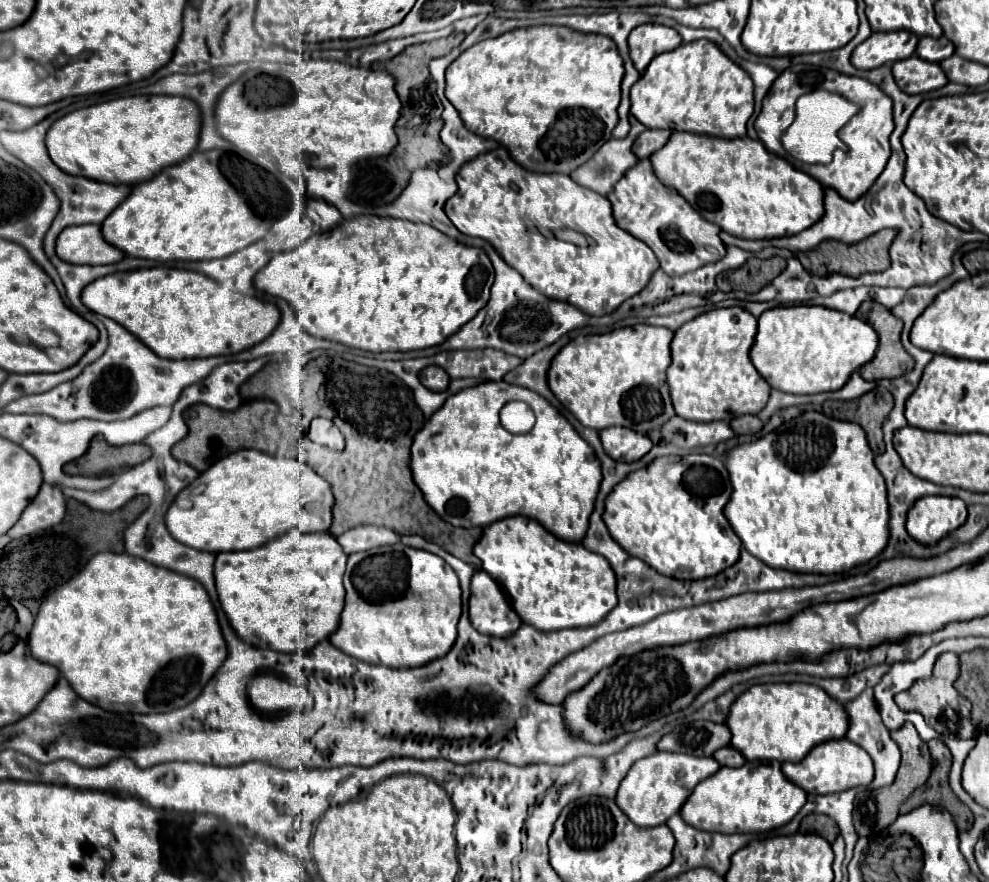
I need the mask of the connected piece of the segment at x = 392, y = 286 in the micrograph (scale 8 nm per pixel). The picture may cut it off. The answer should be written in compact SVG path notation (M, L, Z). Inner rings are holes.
M357 216L353 220L343 220L341 224L337 224L337 228L331 228L329 232L313 234L309 240L305 240L295 250L275 254L269 260L269 264L257 272L255 288L263 290L271 296L285 298L289 304L293 304L297 310L301 328L311 336L341 342L349 348L359 348L359 350L369 350L369 352L389 352L389 350L409 352L409 350L421 350L421 348L437 346L437 344L445 342L451 334L455 334L463 324L467 324L487 304L493 278L495 278L495 270L493 270L493 264L491 264L491 260L483 248L473 248L473 246L465 246L457 240L449 240L449 236L445 236L443 232L437 232L437 228L429 228L429 224L417 224L417 222L409 222L409 220L381 218L381 216Z

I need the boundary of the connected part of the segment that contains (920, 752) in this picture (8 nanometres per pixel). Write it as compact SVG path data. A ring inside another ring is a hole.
M911 722L903 724L899 730L893 730L891 732L891 738L897 742L903 758L901 758L901 768L897 772L897 778L891 786L885 786L885 788L879 788L879 790L873 790L871 792L871 804L875 804L875 832L881 832L885 830L897 816L899 816L899 806L913 794L913 790L917 790L919 786L923 786L929 778L929 772L931 772L931 756L929 756L929 750L927 750L927 744L919 738L915 726Z

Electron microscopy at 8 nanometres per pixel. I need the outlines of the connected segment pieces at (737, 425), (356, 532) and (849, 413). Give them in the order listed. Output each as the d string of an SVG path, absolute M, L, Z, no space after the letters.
M747 414L747 416L737 416L737 418L733 418L733 420L729 422L729 426L733 428L735 434L755 434L755 432L761 430L763 422L761 422L757 416Z
M355 526L343 532L341 536L337 536L337 542L345 550L345 554L353 554L365 548L395 544L399 542L399 534L389 528L381 528L381 526Z
M877 386L879 390L867 392L855 400L827 400L823 404L823 414L831 418L841 418L849 422L861 424L861 428L867 434L867 440L875 454L883 452L883 420L893 408L893 396L891 392L883 390L883 386Z

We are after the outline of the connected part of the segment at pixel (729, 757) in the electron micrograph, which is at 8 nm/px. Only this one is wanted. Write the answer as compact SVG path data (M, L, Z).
M725 746L723 750L717 750L717 752L713 754L713 758L715 758L721 766L735 766L735 768L747 762L745 756L743 756L739 750L733 750L731 746Z

